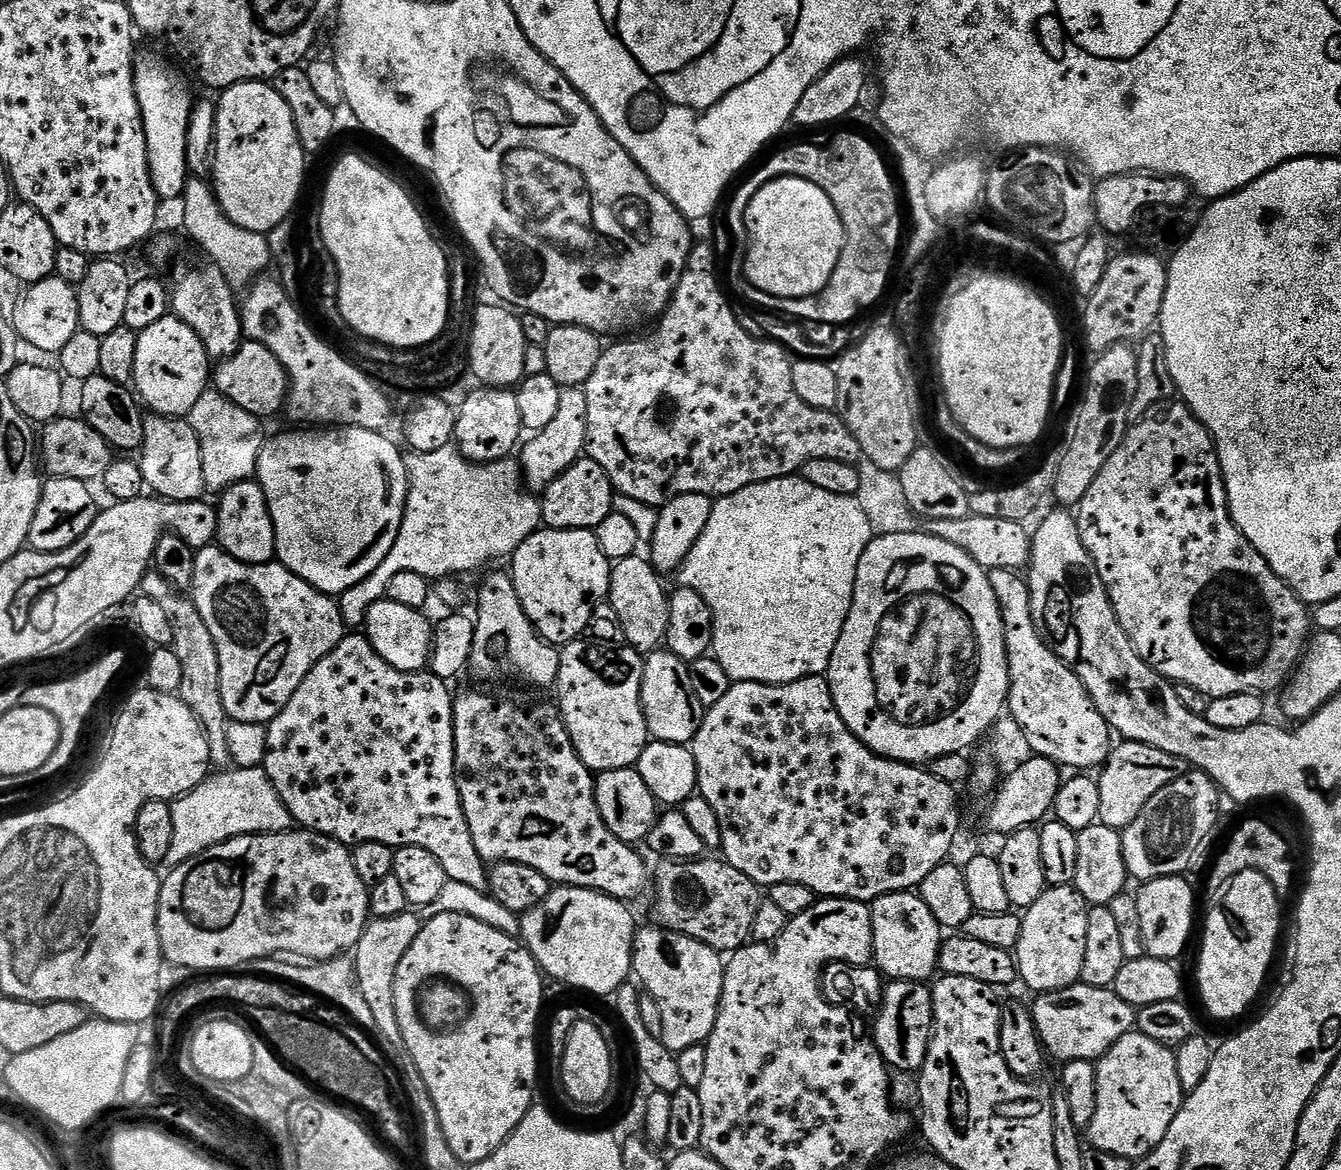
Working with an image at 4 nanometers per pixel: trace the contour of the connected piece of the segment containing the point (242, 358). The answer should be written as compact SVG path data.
M245 339L240 349L215 365L210 376L215 391L222 393L234 406L242 406L250 414L265 418L276 412L286 402L286 377L284 367L264 344Z

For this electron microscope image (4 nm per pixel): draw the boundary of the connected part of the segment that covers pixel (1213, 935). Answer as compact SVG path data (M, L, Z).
M1249 872L1246 878L1237 878L1232 880L1232 888L1226 889L1226 895L1221 904L1216 904L1216 912L1203 917L1204 937L1200 940L1200 961L1196 964L1196 988L1200 991L1200 1000L1204 1003L1204 1008L1216 1020L1236 1020L1252 1003L1256 1000L1256 995L1264 988L1264 979L1268 976L1268 971L1272 968L1272 955L1276 952L1276 939L1282 936L1281 913L1278 904L1278 898L1274 894L1274 888L1268 882L1268 879L1260 872Z

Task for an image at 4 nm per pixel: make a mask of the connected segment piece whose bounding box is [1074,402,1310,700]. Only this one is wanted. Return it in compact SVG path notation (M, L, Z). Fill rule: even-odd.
M1183 402L1165 403L1157 406L1143 420L1135 421L1124 434L1124 441L1110 454L1106 466L1094 478L1090 490L1080 500L1075 509L1077 532L1081 544L1088 552L1092 566L1104 588L1107 600L1111 604L1113 614L1120 629L1124 631L1132 649L1159 676L1176 686L1192 688L1205 698L1217 700L1230 694L1246 694L1254 692L1275 693L1281 686L1287 684L1296 671L1305 647L1310 640L1310 612L1303 600L1270 570L1264 559L1254 550L1252 543L1236 528L1228 512L1228 499L1224 493L1224 479L1220 473L1220 464L1216 461L1212 435L1206 431L1203 424L1192 415L1187 404Z

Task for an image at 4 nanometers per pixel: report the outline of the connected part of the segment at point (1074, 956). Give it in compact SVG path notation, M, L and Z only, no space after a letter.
M1048 886L1043 894L1020 916L1020 933L1014 949L1019 983L1025 984L1032 994L1053 992L1080 983L1082 958L1086 956L1086 918L1090 905L1081 898L1075 887Z

